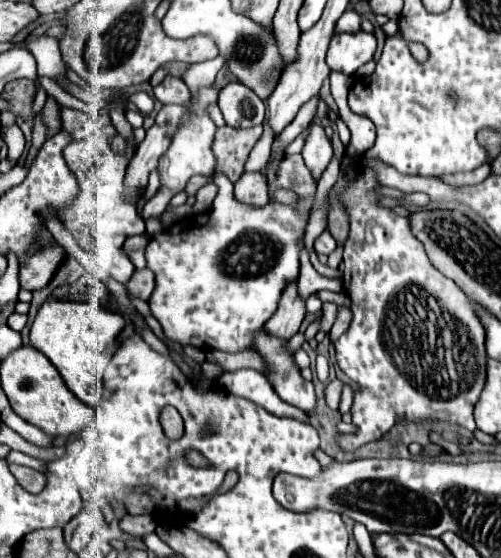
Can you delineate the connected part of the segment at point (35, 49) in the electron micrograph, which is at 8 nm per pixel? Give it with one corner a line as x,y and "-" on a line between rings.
39,37
27,43
27,49
37,59
37,73
47,75
51,79
57,79
59,75
65,75
65,63
59,53
59,41
55,37

